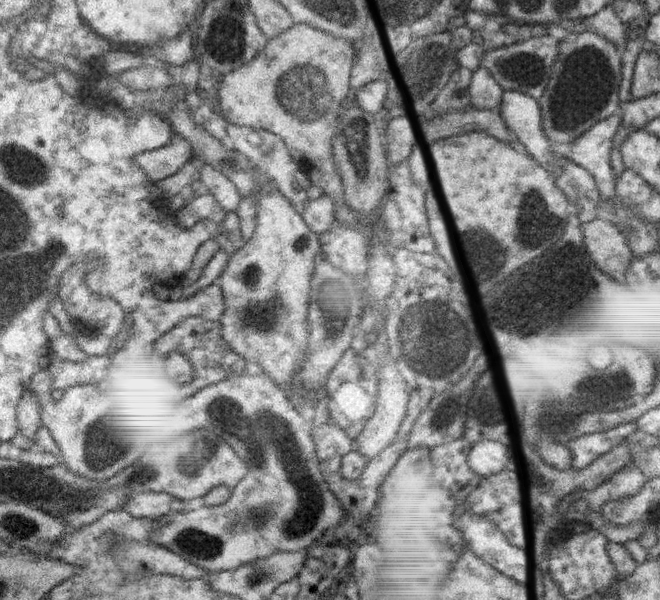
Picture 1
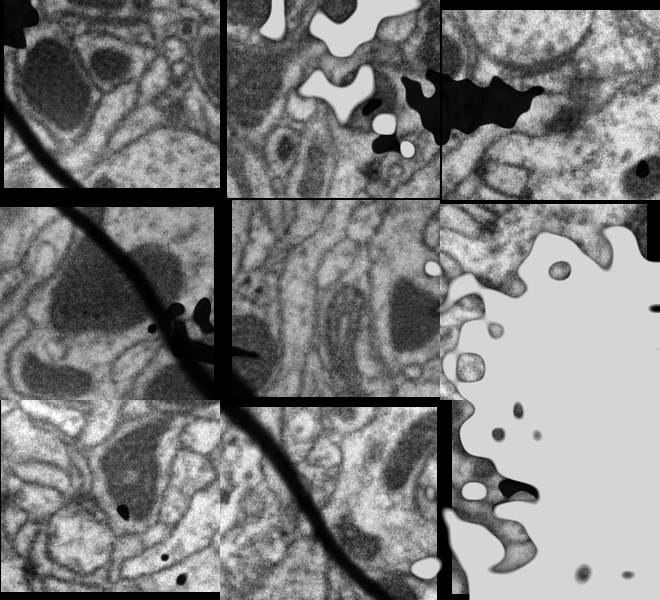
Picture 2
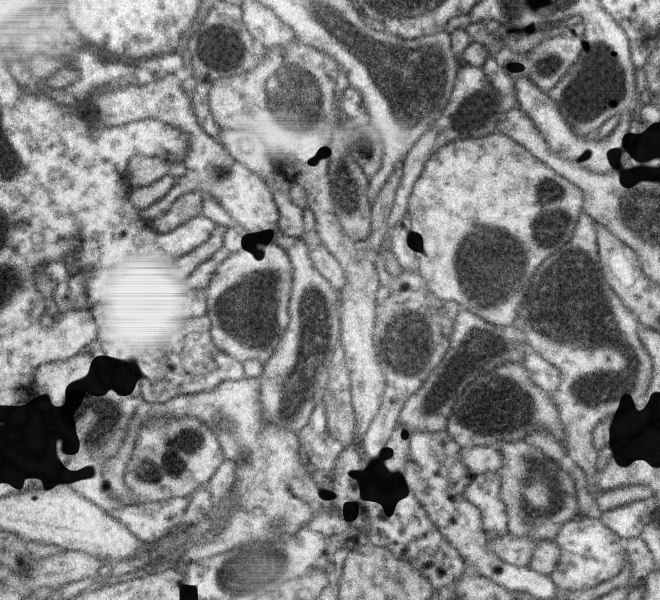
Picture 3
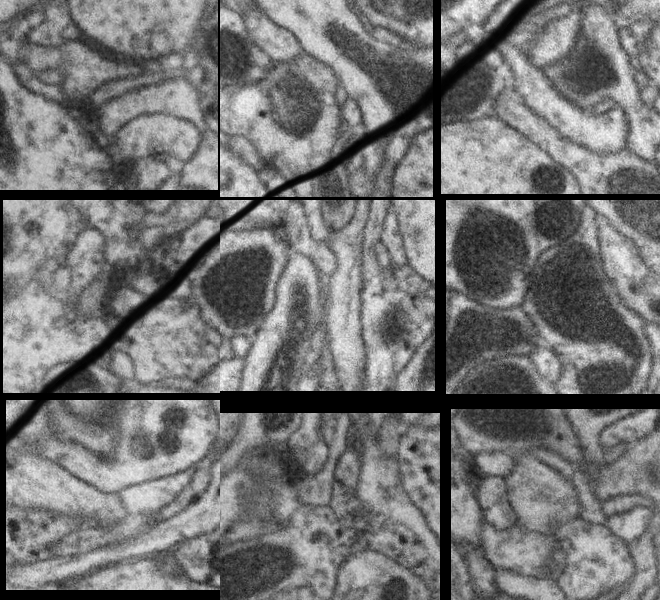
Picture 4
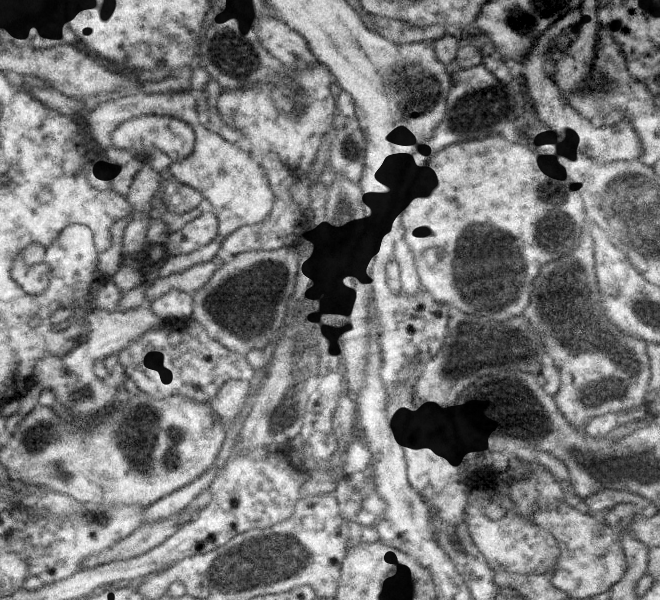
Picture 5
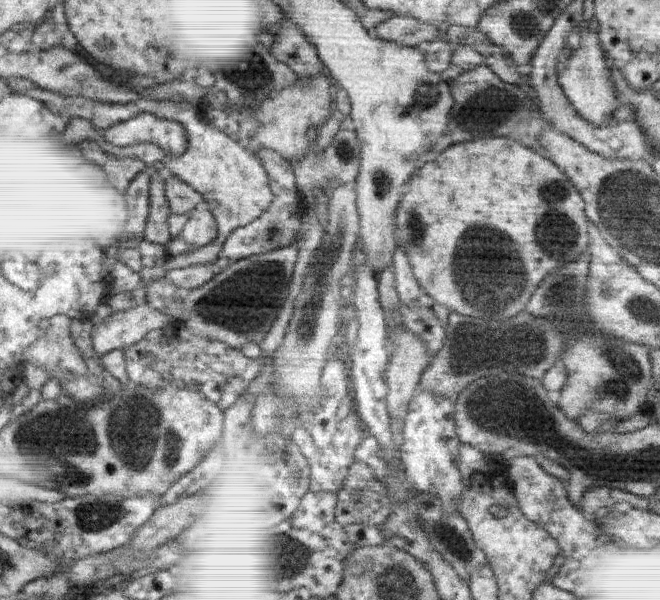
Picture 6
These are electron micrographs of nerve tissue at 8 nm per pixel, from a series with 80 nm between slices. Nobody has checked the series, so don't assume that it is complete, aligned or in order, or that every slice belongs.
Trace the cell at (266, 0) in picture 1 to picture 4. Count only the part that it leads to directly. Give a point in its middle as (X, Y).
(282, 45)

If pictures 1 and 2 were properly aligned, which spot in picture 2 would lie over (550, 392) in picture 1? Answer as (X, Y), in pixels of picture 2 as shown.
(101, 382)

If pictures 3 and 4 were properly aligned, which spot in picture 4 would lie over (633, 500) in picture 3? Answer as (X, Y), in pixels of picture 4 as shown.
(640, 505)

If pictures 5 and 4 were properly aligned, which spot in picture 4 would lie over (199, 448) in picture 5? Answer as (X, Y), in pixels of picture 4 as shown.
(195, 427)

